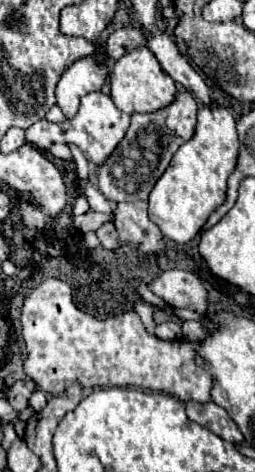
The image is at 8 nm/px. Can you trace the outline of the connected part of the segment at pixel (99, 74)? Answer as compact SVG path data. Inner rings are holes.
M99 41L95 45L97 55L81 57L81 61L75 61L63 75L61 81L57 83L57 107L63 111L67 119L73 119L79 109L79 101L85 93L91 91L101 91L105 85L105 79L109 75L107 63L101 63L101 57L107 57L105 43Z

